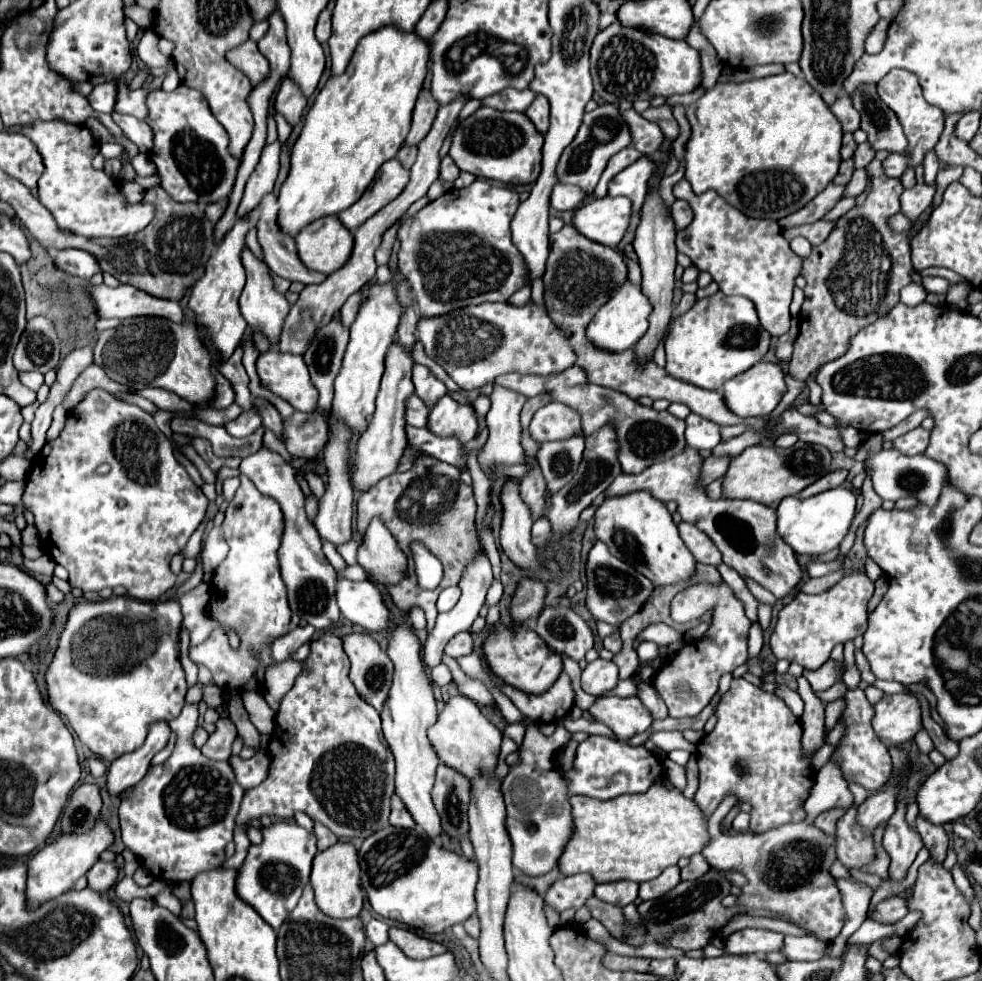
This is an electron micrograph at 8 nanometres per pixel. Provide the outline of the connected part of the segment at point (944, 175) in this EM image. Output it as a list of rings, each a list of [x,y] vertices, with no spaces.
[[[949,167],[949,169],[941,169],[941,171],[939,171],[939,175],[937,175],[937,193],[935,193],[933,207],[937,207],[937,205],[941,203],[945,189],[947,189],[953,181],[957,181],[957,179],[961,177],[961,173],[963,173],[963,167]]]

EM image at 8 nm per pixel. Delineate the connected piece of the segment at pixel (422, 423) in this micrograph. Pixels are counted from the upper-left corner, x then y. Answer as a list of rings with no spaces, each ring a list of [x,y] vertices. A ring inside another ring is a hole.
[[[411,395],[407,401],[407,415],[405,421],[413,427],[427,427],[427,419],[429,419],[429,407],[425,403],[421,403],[421,399],[417,399],[417,395]]]

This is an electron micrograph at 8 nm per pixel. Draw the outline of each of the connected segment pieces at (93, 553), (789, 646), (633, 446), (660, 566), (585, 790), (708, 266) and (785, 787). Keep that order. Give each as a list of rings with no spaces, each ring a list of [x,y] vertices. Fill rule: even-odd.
[[[93,389],[93,391],[89,391],[83,397],[81,403],[75,405],[75,409],[71,409],[67,413],[67,421],[65,421],[65,427],[63,427],[61,435],[57,439],[53,439],[53,441],[47,441],[45,447],[41,449],[41,453],[31,463],[31,473],[27,477],[27,487],[25,487],[25,493],[23,493],[23,507],[35,515],[35,525],[37,525],[39,539],[41,539],[41,549],[45,553],[49,553],[57,565],[61,565],[61,567],[65,567],[69,571],[69,579],[67,581],[69,581],[71,587],[77,587],[77,589],[81,589],[85,593],[85,591],[101,591],[105,587],[113,589],[117,585],[123,585],[131,597],[141,599],[141,601],[153,601],[153,599],[161,597],[167,589],[173,587],[175,575],[169,571],[169,561],[171,561],[173,555],[177,555],[185,547],[189,535],[199,527],[201,519],[205,517],[207,497],[203,495],[201,487],[197,487],[193,483],[193,479],[189,477],[185,467],[175,459],[171,441],[159,431],[159,427],[155,425],[155,421],[153,421],[153,417],[149,413],[145,413],[137,405],[131,405],[131,403],[127,403],[123,399],[117,399],[115,395],[111,395],[111,393],[103,391],[103,389]],[[103,463],[107,463],[111,467],[111,471],[105,473],[105,475],[95,473],[95,469],[99,465],[103,465]],[[121,499],[125,501],[125,507],[117,505]]]
[[[863,571],[847,573],[835,587],[819,595],[797,593],[795,599],[779,611],[779,619],[771,635],[773,655],[789,663],[799,663],[807,671],[819,669],[829,659],[833,645],[845,643],[865,633],[867,601],[871,599],[871,595],[873,595],[873,581],[869,581]],[[797,657],[805,657],[805,663],[803,659]]]
[[[585,383],[577,387],[567,387],[559,391],[551,391],[551,395],[577,409],[581,415],[581,427],[583,435],[589,437],[593,431],[613,425],[617,433],[617,443],[619,443],[619,463],[623,473],[641,473],[645,467],[651,467],[653,463],[661,463],[665,459],[671,459],[679,455],[687,443],[685,443],[685,421],[677,419],[669,411],[655,411],[653,407],[643,407],[637,401],[629,399],[625,393],[617,393],[613,389]]]
[[[649,491],[605,499],[595,513],[595,535],[609,547],[611,555],[629,563],[655,587],[665,587],[689,579],[697,567],[697,561],[693,555],[689,555],[689,549],[685,543],[681,543],[677,525],[673,523],[665,503],[655,499]]]
[[[591,735],[579,743],[573,767],[563,771],[567,779],[567,795],[585,795],[593,799],[613,799],[623,793],[645,793],[663,777],[663,763],[645,747],[633,747],[625,741],[615,741],[603,735]]]
[[[687,179],[673,187],[677,199],[685,199],[695,219],[691,225],[677,233],[677,251],[685,253],[699,271],[707,271],[725,295],[741,295],[755,303],[761,325],[771,337],[789,333],[791,327],[791,295],[793,281],[801,271],[801,257],[797,257],[777,221],[749,219],[735,207],[729,207],[715,191],[695,195]]]
[[[739,677],[731,681],[729,691],[721,697],[715,717],[717,717],[715,729],[707,737],[703,737],[705,741],[697,745],[697,753],[695,753],[699,765],[699,791],[695,793],[695,803],[701,809],[701,813],[705,817],[711,817],[727,795],[735,795],[737,801],[751,805],[749,829],[753,833],[763,833],[781,827],[785,823],[803,821],[807,815],[803,803],[807,801],[815,785],[813,765],[811,765],[813,755],[803,757],[803,745],[801,745],[803,729],[799,719],[785,705],[785,701],[775,693],[765,693],[763,689]]]

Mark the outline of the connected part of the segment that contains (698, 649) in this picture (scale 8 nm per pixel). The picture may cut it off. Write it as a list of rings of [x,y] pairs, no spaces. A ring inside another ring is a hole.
[[[721,583],[719,587],[713,585],[693,585],[689,589],[679,592],[671,603],[671,617],[675,621],[689,621],[699,619],[705,611],[713,609],[713,623],[707,629],[707,633],[693,643],[683,645],[683,649],[675,655],[671,655],[659,669],[659,673],[653,677],[653,685],[661,699],[665,701],[671,717],[693,717],[701,713],[701,709],[711,701],[711,697],[717,693],[719,677],[725,673],[731,673],[735,667],[743,665],[747,661],[747,631],[751,627],[751,621],[743,613],[743,603],[737,601],[731,593],[731,589]],[[687,685],[691,691],[685,695],[677,695],[675,687]]]

